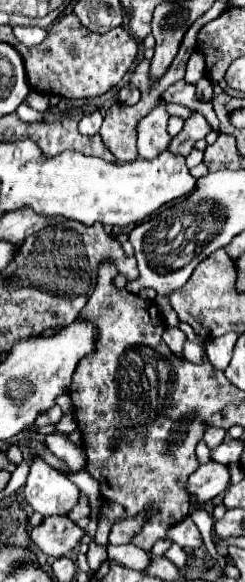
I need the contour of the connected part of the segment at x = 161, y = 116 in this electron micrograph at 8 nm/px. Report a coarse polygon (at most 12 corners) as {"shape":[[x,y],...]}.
{"shape":[[160,102],[138,122],[138,154],[156,158],[170,144]]}

